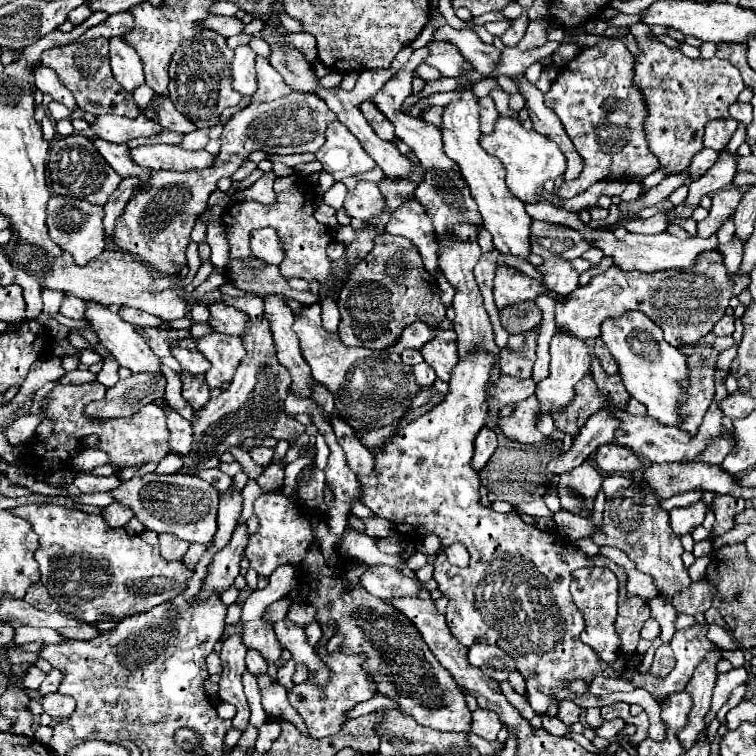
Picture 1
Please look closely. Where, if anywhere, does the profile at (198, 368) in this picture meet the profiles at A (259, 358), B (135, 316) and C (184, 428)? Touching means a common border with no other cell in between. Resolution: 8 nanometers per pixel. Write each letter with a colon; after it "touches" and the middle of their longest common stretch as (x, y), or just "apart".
A: apart
B: apart
C: apart

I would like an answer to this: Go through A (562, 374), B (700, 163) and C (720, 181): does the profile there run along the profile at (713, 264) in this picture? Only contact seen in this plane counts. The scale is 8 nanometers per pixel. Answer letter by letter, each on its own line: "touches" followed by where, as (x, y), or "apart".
A: touches (571, 336)
B: apart
C: apart

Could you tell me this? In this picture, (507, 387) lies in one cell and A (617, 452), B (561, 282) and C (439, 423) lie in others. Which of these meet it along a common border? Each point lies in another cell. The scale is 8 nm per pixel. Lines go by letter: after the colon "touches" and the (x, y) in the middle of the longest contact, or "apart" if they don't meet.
A: apart
B: apart
C: touches (486, 390)

